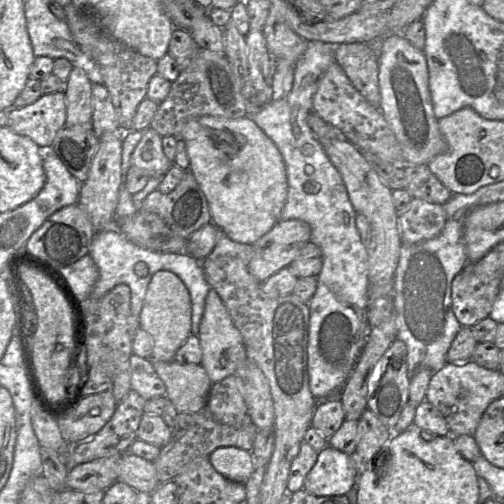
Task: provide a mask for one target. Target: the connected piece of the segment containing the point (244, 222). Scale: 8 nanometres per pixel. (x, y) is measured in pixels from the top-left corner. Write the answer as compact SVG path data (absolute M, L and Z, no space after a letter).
M202 116L190 120L178 140L185 142L189 170L203 191L211 222L231 240L253 244L279 221L288 183L283 158L275 144L248 117Z

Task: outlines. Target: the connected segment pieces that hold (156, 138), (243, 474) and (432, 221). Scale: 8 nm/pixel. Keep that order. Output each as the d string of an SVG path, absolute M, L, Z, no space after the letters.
M147 128L131 155L131 165L147 171L150 177L165 176L172 163L165 156L162 136Z
M219 447L208 458L217 472L237 483L245 484L255 469L252 451L237 447Z
M412 198L408 207L398 214L402 245L417 244L439 235L446 223L443 205Z

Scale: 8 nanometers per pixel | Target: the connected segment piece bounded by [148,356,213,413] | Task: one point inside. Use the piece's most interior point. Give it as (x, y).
(187, 386)

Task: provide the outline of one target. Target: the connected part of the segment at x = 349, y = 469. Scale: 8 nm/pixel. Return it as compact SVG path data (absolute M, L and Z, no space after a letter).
M327 445L318 452L303 489L316 496L347 495L356 481L354 457Z

